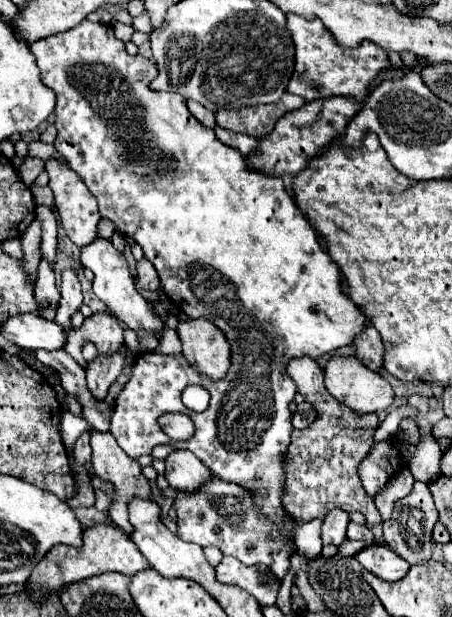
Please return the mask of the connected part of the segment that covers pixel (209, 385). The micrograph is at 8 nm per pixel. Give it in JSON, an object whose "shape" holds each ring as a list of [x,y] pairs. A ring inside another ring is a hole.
{"shape":[[[81,21],[77,27],[65,31],[65,33],[57,33],[53,37],[45,37],[41,41],[35,41],[33,45],[29,45],[31,53],[35,55],[37,59],[37,65],[41,69],[41,75],[43,75],[43,83],[53,89],[55,97],[57,97],[57,107],[55,107],[55,127],[57,127],[57,139],[55,139],[55,149],[59,151],[59,155],[67,161],[67,165],[85,181],[85,185],[89,187],[89,191],[93,193],[93,197],[97,199],[99,203],[99,213],[103,219],[109,219],[123,235],[131,237],[135,243],[141,245],[143,253],[145,253],[145,259],[153,263],[153,267],[157,269],[159,273],[159,279],[161,279],[161,287],[163,291],[173,299],[173,303],[183,311],[187,313],[187,317],[191,319],[207,319],[207,321],[213,321],[217,323],[217,327],[229,337],[231,341],[231,347],[233,347],[233,365],[231,365],[231,371],[225,379],[219,379],[219,381],[213,381],[213,379],[207,379],[203,377],[201,373],[197,373],[195,369],[191,369],[189,361],[183,357],[183,355],[161,355],[161,353],[141,353],[135,361],[135,365],[131,367],[131,377],[129,381],[125,383],[123,391],[119,393],[117,397],[117,403],[115,403],[115,411],[113,411],[113,417],[111,417],[111,433],[113,437],[117,439],[119,447],[129,455],[129,457],[139,457],[139,455],[147,455],[151,453],[151,449],[155,445],[163,445],[165,443],[165,433],[159,429],[157,425],[157,417],[167,413],[167,411],[179,411],[179,413],[187,413],[193,423],[195,423],[195,435],[189,439],[189,441],[171,441],[167,445],[171,447],[177,447],[177,449],[189,449],[193,451],[209,469],[213,475],[225,479],[225,481],[233,481],[233,483],[239,483],[239,485],[245,485],[249,491],[253,491],[255,495],[255,503],[263,509],[263,513],[267,513],[267,517],[275,523],[281,523],[285,511],[283,511],[283,505],[281,505],[281,485],[283,485],[283,479],[285,479],[285,473],[283,473],[283,467],[281,467],[281,461],[285,457],[285,451],[287,451],[287,445],[289,445],[289,437],[291,437],[291,431],[293,431],[293,425],[291,425],[291,411],[289,411],[289,403],[293,401],[295,393],[297,393],[297,387],[295,383],[287,377],[285,373],[285,367],[289,363],[291,357],[299,357],[299,355],[309,355],[309,357],[319,357],[319,355],[325,355],[329,351],[335,351],[339,347],[345,347],[349,343],[353,343],[353,339],[365,329],[365,315],[357,309],[357,305],[341,291],[341,285],[339,285],[339,269],[335,265],[335,261],[321,249],[321,245],[317,243],[317,233],[315,229],[309,225],[309,221],[305,219],[305,215],[297,209],[295,201],[291,199],[291,195],[285,191],[285,185],[281,181],[281,177],[269,177],[267,173],[253,173],[253,169],[249,169],[249,165],[245,165],[245,155],[239,153],[237,149],[233,147],[227,147],[225,143],[221,143],[217,137],[215,137],[215,131],[201,125],[187,109],[185,105],[185,97],[177,95],[177,93],[163,93],[163,91],[153,91],[149,85],[151,81],[157,77],[157,67],[137,55],[137,57],[131,57],[127,55],[125,51],[125,45],[115,39],[113,35],[113,27],[111,25],[103,25],[103,23],[91,23],[91,21]],[[189,385],[199,385],[203,389],[209,391],[211,395],[211,401],[209,401],[209,407],[201,413],[195,413],[191,409],[187,409],[181,401],[181,393]],[[231,441],[231,451],[211,451],[211,449],[217,449],[217,447],[225,447],[227,443]]]}

